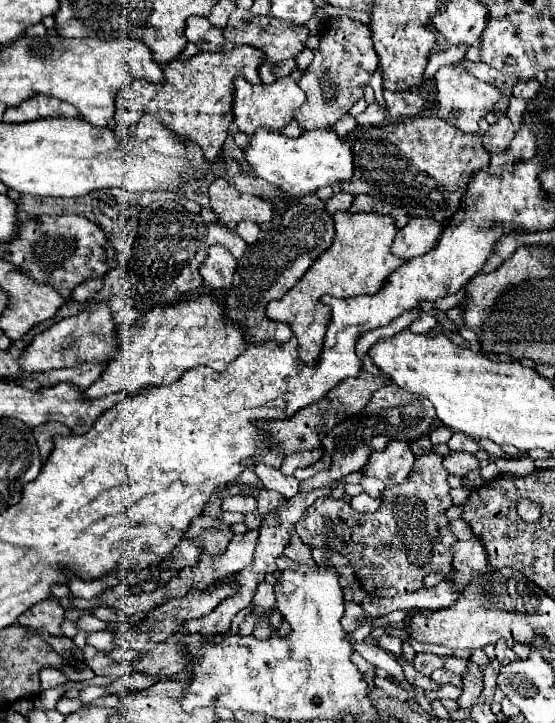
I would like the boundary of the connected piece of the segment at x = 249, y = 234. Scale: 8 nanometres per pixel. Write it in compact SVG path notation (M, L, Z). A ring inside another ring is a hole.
M242 221L238 227L236 227L236 233L248 243L252 245L256 239L258 239L258 233L260 233L260 227L252 221Z

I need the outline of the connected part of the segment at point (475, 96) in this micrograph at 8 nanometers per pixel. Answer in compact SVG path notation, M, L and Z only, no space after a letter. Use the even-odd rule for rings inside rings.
M440 67L436 73L436 89L438 89L438 117L446 123L458 127L464 133L476 133L478 121L496 109L498 99L502 97L500 91L490 91L492 85L478 81L468 71L460 71L454 67Z

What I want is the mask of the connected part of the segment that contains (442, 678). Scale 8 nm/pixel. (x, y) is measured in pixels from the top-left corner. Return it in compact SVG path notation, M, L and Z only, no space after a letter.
M438 669L438 671L434 671L430 677L432 677L432 681L436 681L436 683L440 685L453 684L457 687L464 688L462 679L460 679L458 675L446 671L446 669Z

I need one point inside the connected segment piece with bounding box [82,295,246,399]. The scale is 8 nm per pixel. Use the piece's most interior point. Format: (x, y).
(167, 341)

